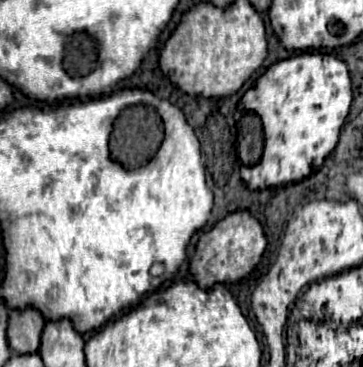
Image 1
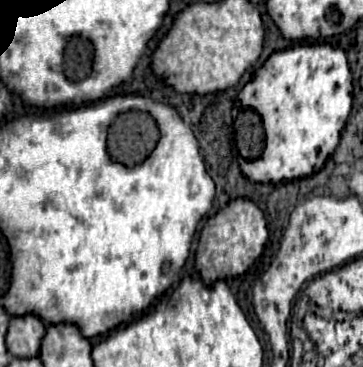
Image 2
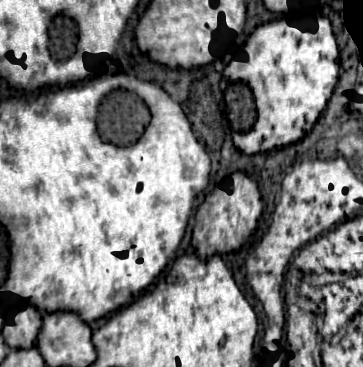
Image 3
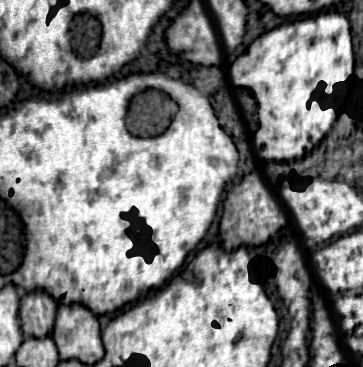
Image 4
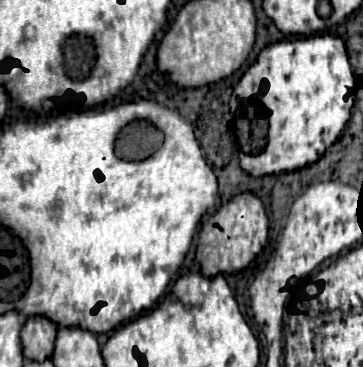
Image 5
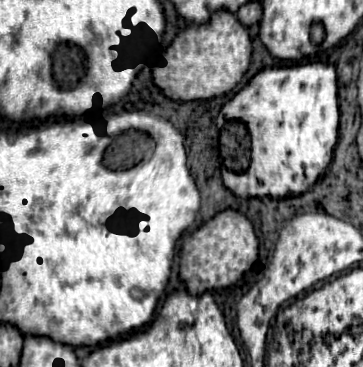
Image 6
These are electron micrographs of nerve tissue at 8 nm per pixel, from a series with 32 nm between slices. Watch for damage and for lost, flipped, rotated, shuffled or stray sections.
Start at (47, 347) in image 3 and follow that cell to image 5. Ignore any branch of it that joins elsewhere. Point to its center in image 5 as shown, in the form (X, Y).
(76, 355)

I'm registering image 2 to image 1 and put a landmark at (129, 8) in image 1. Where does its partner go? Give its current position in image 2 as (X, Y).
(118, 16)

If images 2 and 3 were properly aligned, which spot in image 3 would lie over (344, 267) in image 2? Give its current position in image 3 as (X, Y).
(333, 231)

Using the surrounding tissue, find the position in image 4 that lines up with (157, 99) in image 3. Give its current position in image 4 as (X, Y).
(185, 94)

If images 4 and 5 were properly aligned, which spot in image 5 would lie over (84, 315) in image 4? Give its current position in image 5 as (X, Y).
(82, 336)

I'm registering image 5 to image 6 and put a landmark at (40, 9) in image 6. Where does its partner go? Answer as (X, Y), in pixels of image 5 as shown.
(49, 4)

